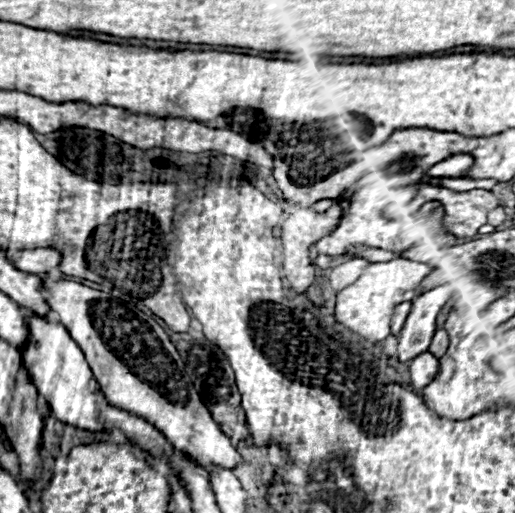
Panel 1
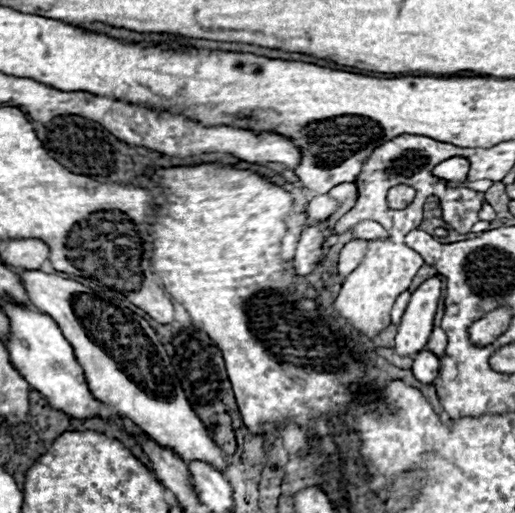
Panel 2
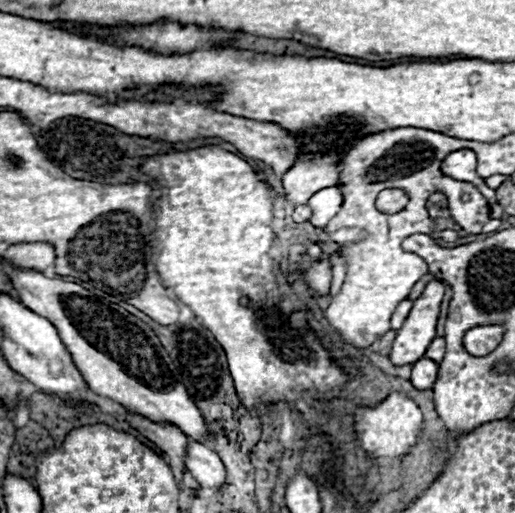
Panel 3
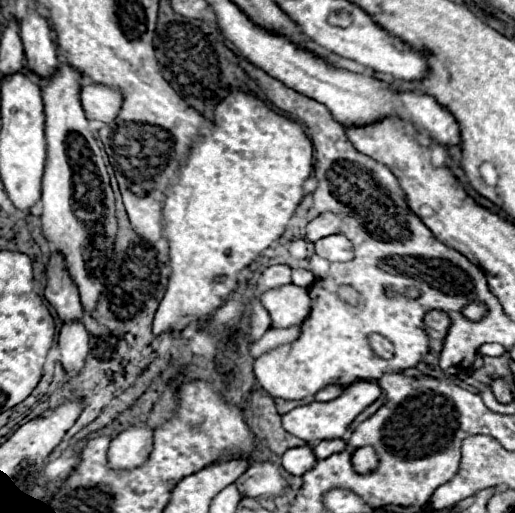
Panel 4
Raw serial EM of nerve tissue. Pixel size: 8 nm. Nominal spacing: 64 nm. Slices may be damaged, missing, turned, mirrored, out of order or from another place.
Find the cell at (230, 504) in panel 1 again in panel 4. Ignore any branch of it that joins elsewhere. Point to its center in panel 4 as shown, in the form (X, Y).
(73, 342)

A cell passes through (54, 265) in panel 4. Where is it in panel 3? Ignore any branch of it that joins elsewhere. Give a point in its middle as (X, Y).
(168, 439)

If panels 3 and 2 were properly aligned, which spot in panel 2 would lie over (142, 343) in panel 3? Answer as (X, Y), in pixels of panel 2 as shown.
(137, 341)

